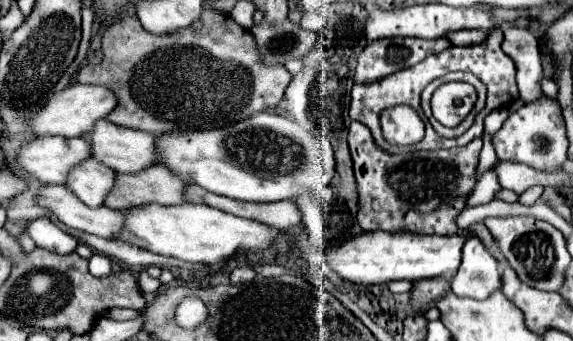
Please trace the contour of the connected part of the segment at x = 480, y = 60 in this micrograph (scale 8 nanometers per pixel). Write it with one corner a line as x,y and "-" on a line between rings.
490,31
488,33
488,39
482,43
482,45
474,45
474,47
450,47
442,53
436,53
436,55
428,55
428,59
424,59
422,63
418,63
416,67
410,67
410,69
404,69
404,71
398,71
396,75
388,75
388,79
378,79
376,83
354,83
352,87
352,101
350,101
350,117
364,123
370,131
372,131
372,137
374,141
384,147
384,151
390,151
394,153
392,147
388,147
386,139
380,137
380,113
390,109
390,107
396,107
396,105
410,105
416,113
420,113
422,117
422,109
420,109
420,93
424,91
424,87
442,77
444,73
448,71
470,71
474,73
487,89
486,107
480,111
472,123
472,127
460,135
460,141
448,141
448,139
442,139
432,127
430,123
424,119
424,125
426,125
426,133
424,133
424,139
420,141
420,149
450,149
450,147
458,147
458,145
466,145
470,143
472,139
476,137
482,137
484,131
484,119
492,113
494,109
502,107
502,105
508,105
512,103
512,99
518,99
518,93
516,93
516,81
514,81
514,63
512,59
500,49
500,43
502,43
502,33
500,31

